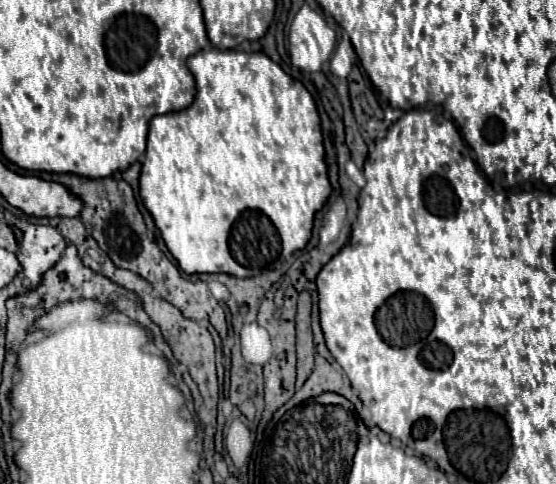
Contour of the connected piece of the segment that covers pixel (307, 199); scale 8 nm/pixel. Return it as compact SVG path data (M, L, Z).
M213 47L206 53L196 53L188 57L188 69L192 71L196 79L196 97L194 103L178 113L166 113L156 115L150 121L148 131L148 143L146 143L146 159L142 163L140 173L140 197L144 207L150 211L168 251L178 261L180 269L188 275L194 273L228 273L234 277L256 277L264 271L274 269L276 265L282 265L288 255L294 251L300 251L306 247L310 233L312 233L312 221L314 213L322 209L324 201L328 199L332 187L328 181L328 169L324 163L324 145L322 145L322 131L320 131L320 117L314 105L312 95L306 91L306 87L286 75L280 65L270 61L264 53L248 53L238 49L219 50Z

